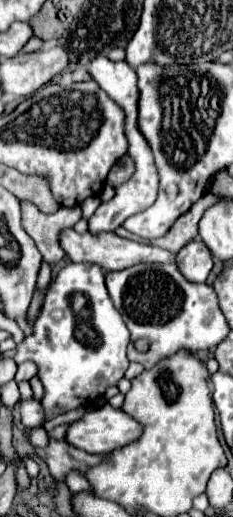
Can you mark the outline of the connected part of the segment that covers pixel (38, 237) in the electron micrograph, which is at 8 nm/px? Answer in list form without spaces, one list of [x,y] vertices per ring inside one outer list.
[[[20,201],[22,227],[34,239],[36,247],[44,255],[46,263],[58,263],[64,259],[64,251],[58,243],[58,233],[66,227],[74,227],[82,217],[78,207],[60,207],[56,213],[46,215],[34,203]]]

